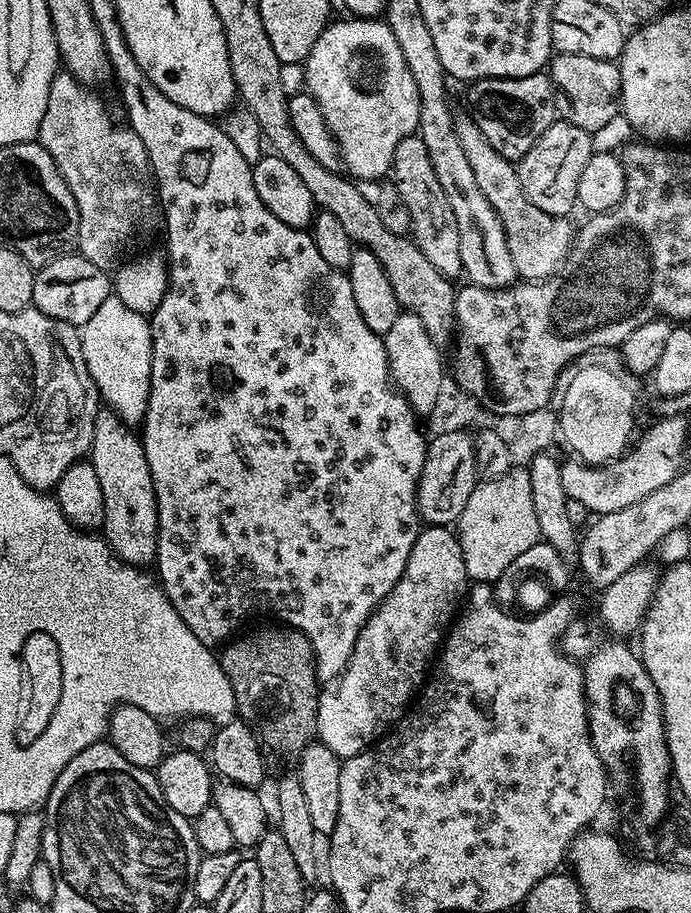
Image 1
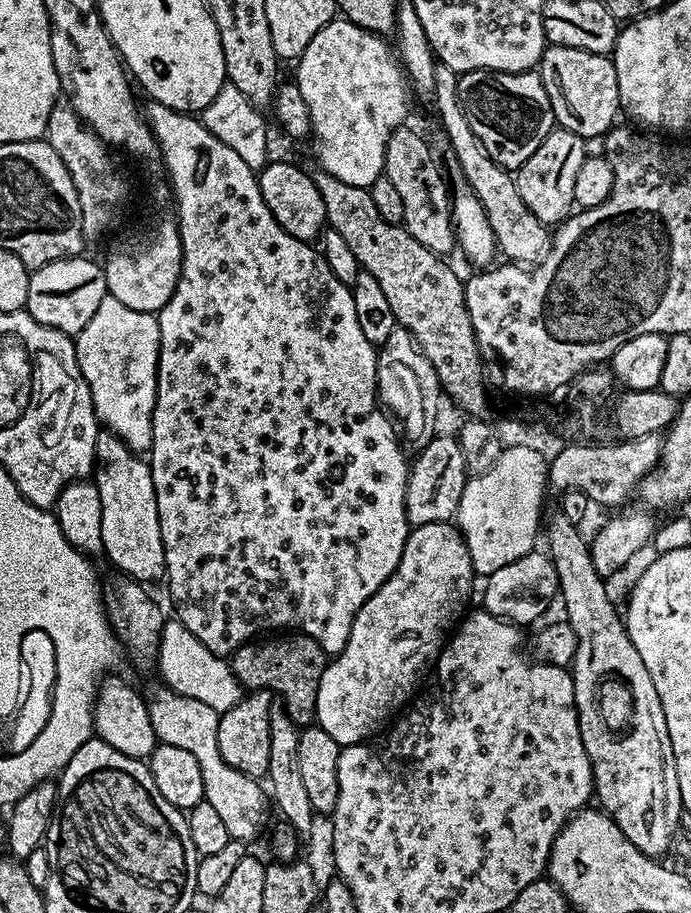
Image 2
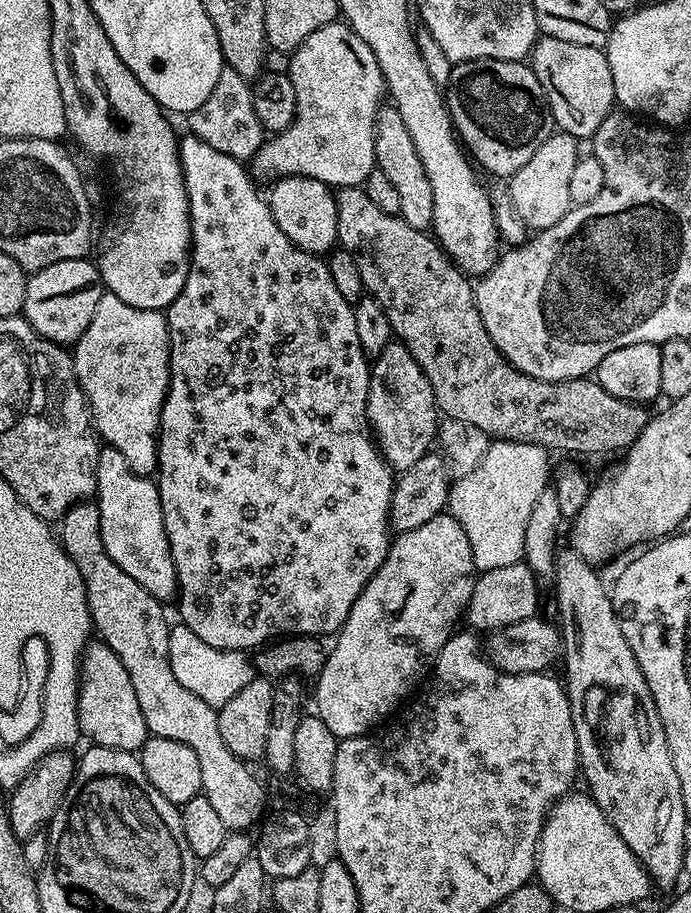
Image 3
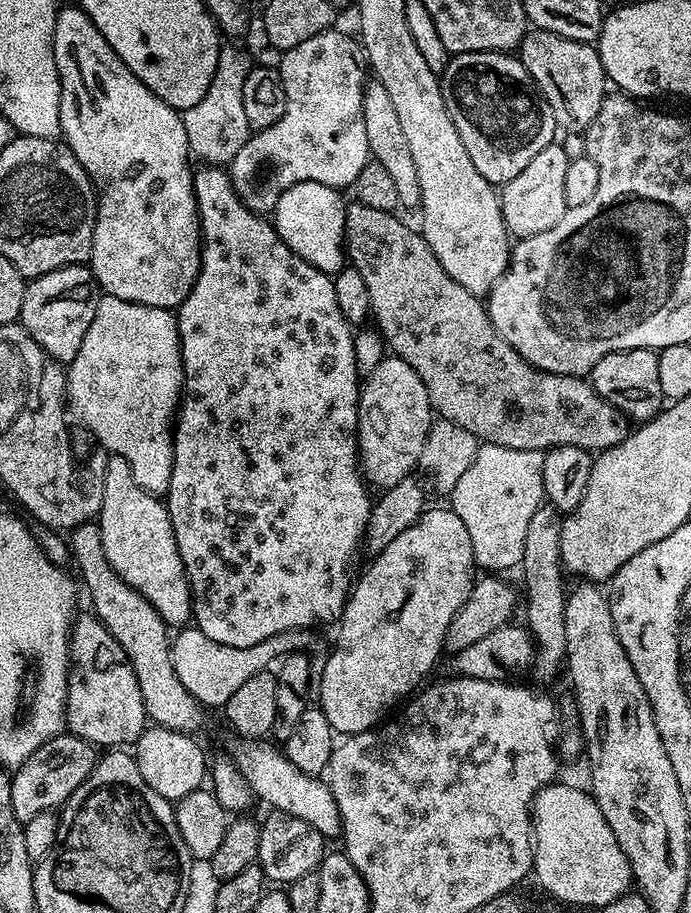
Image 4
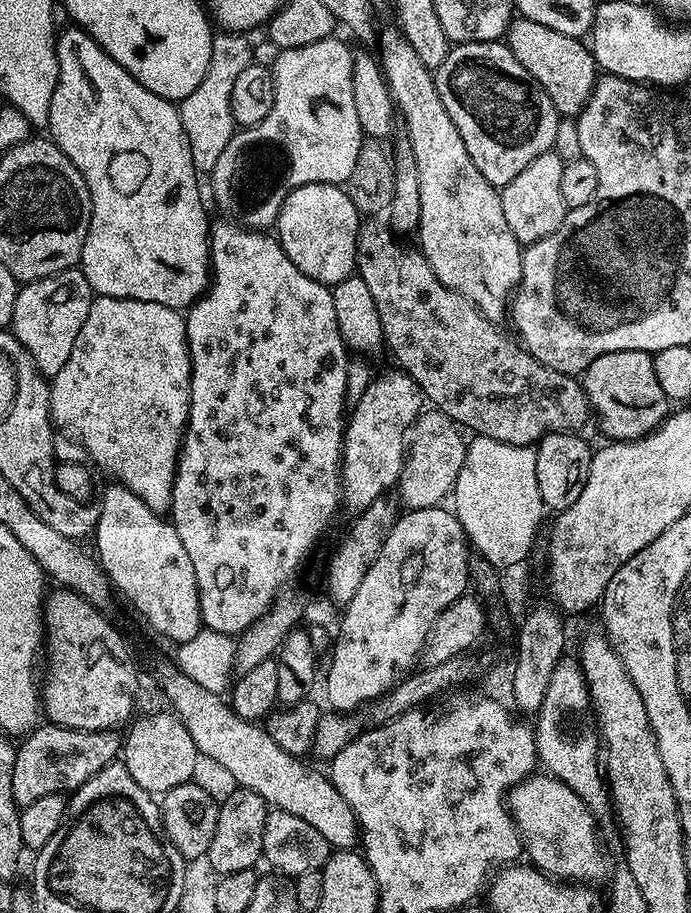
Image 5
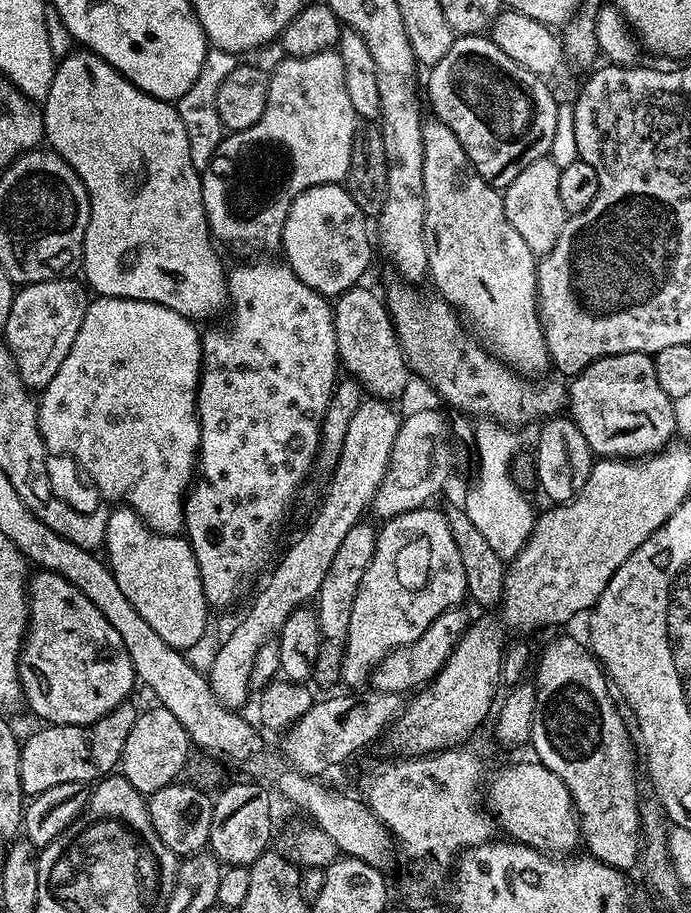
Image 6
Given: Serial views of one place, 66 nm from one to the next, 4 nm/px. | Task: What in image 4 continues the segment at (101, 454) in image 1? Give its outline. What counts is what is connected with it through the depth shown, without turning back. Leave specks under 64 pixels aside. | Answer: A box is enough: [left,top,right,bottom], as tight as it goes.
[98,455,192,625]

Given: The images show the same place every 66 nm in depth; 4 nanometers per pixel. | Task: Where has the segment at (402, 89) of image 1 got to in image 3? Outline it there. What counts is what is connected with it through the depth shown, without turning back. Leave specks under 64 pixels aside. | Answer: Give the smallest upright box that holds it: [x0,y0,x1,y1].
[250,23,386,188]

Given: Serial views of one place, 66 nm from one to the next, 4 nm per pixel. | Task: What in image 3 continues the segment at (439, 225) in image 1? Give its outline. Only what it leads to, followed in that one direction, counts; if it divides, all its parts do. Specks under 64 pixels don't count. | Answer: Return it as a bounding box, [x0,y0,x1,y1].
[374,106,434,230]

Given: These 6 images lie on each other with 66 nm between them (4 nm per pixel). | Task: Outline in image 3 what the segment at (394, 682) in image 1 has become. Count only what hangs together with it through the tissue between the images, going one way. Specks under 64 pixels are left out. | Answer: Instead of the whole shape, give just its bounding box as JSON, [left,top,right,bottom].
[314,514,477,740]

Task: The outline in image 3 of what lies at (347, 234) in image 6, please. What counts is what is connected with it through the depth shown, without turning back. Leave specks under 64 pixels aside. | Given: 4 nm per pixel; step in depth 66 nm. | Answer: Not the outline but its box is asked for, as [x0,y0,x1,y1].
[266,176,337,257]

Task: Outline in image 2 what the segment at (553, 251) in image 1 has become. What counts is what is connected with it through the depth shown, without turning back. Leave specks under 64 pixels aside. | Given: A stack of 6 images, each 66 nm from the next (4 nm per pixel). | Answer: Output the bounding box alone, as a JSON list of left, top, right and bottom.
[431,63,552,266]

